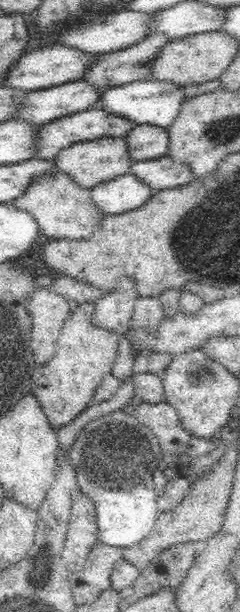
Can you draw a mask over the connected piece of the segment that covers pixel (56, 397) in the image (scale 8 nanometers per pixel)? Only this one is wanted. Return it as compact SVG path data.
M94 303L78 304L62 326L54 357L36 368L36 385L32 391L37 397L49 426L55 433L74 421L90 407L102 378L111 371L118 347L118 333L94 326L91 322Z

